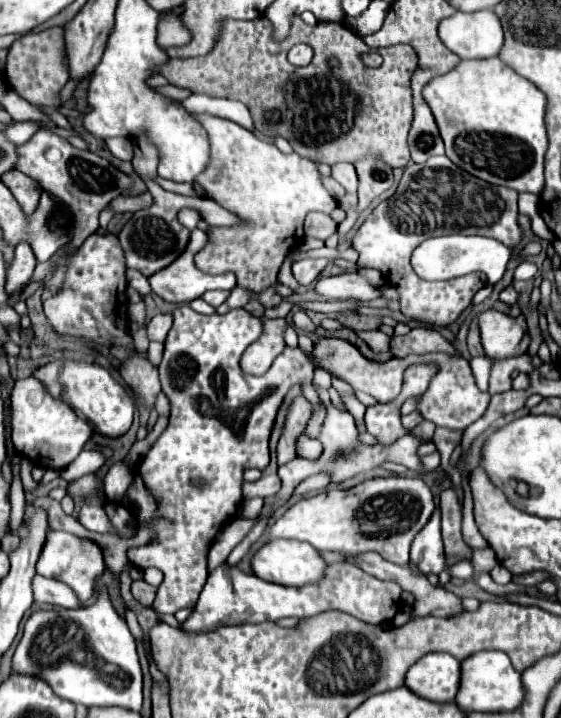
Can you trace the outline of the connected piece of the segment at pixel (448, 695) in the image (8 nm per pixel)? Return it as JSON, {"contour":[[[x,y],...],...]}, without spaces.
{"contour":[[[430,652],[406,674],[406,686],[422,698],[452,702],[460,688],[462,662],[444,652]]]}

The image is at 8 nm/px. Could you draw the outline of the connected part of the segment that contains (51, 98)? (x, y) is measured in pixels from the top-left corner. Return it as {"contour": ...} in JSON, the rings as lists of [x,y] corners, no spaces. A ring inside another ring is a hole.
{"contour":[[[62,26],[46,28],[36,34],[26,34],[10,46],[6,60],[8,84],[34,106],[56,106],[60,88],[68,82],[70,74],[64,64],[64,36]]]}

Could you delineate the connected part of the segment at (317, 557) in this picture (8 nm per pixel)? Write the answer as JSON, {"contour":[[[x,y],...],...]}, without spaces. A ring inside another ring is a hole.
{"contour":[[[276,540],[276,542],[264,544],[256,552],[256,556],[252,560],[252,570],[254,570],[256,576],[260,576],[266,582],[300,588],[300,586],[308,586],[312,582],[320,582],[320,578],[324,578],[322,574],[328,570],[328,562],[322,558],[322,554],[318,550],[314,550],[306,542],[298,542],[298,540]]]}

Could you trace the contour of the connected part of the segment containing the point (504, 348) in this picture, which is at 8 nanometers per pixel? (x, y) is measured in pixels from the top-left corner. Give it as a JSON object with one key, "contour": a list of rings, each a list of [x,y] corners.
{"contour":[[[494,308],[478,316],[484,354],[492,360],[522,356],[530,346],[526,316],[508,316]]]}

